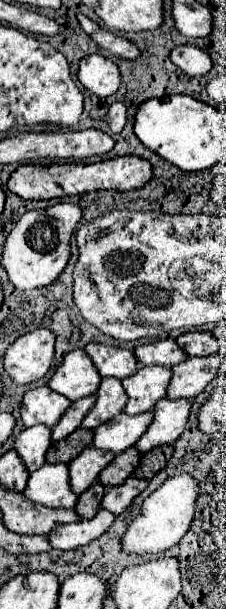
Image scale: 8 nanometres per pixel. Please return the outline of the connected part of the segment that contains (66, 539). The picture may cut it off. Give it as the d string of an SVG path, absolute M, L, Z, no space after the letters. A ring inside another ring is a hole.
M101 508L97 512L97 516L91 518L91 520L79 520L79 522L73 522L73 524L57 526L49 534L51 546L59 548L59 550L73 550L73 548L85 546L91 540L99 538L113 524L113 520L115 520L115 514Z

